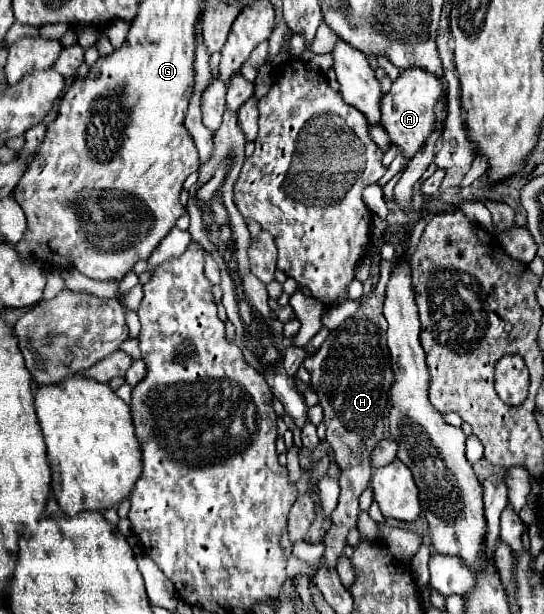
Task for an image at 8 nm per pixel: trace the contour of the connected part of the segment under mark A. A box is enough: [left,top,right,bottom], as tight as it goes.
[382,68,442,158]

